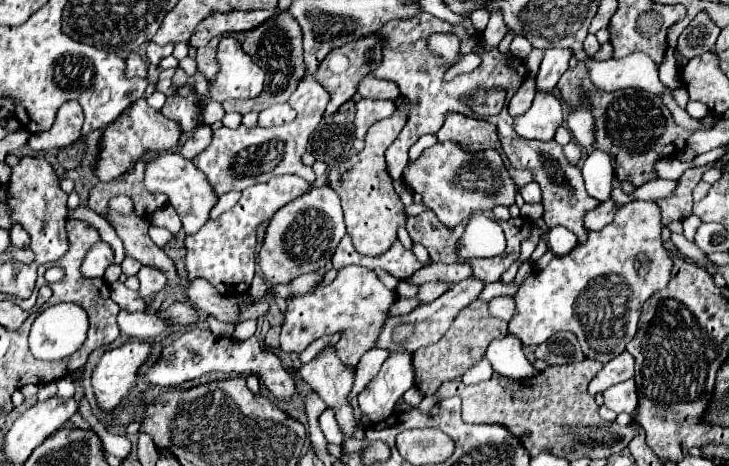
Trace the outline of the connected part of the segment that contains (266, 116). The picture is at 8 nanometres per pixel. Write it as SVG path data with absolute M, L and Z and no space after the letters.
M276 104L276 106L270 106L260 112L258 124L260 126L276 126L276 124L290 122L294 116L296 116L296 112L290 104Z

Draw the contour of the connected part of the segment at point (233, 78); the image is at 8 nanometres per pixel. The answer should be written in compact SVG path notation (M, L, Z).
M224 36L218 44L218 74L208 84L208 98L224 102L228 98L256 98L264 86L264 72L242 50L242 44Z

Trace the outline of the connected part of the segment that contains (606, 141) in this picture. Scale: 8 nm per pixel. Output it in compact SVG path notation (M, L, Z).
M578 64L574 70L568 70L560 82L558 88L562 92L562 98L568 100L568 108L574 106L576 92L580 88L586 88L590 92L592 100L592 114L596 118L596 148L610 154L614 172L620 180L630 178L636 186L642 186L648 180L654 180L654 162L666 156L676 156L678 152L678 138L686 138L692 134L686 128L680 128L674 124L672 114L662 104L662 100L656 94L650 94L646 90L638 88L626 88L616 92L600 92L596 90L586 74L584 64Z

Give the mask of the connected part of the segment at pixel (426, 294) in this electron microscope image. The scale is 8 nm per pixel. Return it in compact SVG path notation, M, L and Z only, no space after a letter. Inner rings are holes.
M426 282L418 288L418 294L414 296L414 300L418 304L428 304L428 302L436 300L440 294L444 294L448 288L450 288L450 284L446 284L446 282Z

